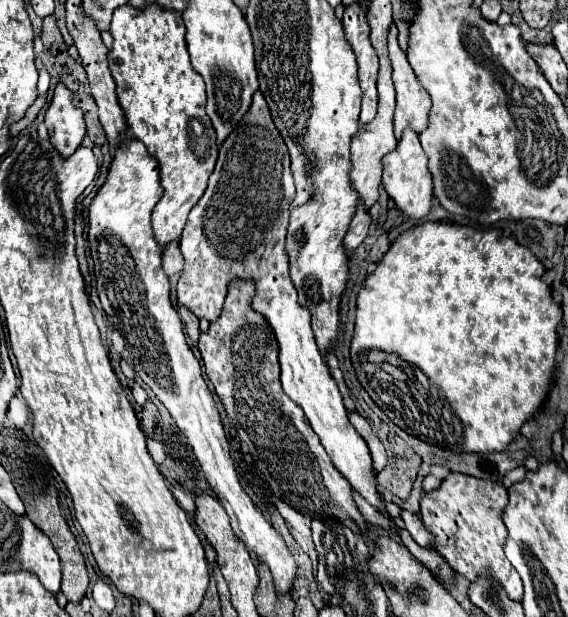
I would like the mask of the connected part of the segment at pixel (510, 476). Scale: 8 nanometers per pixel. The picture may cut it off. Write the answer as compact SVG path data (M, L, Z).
M520 466L520 468L514 468L512 472L508 472L506 476L504 476L504 480L502 480L502 484L506 486L506 488L510 488L514 482L520 482L524 476L526 476L526 468L524 466Z

